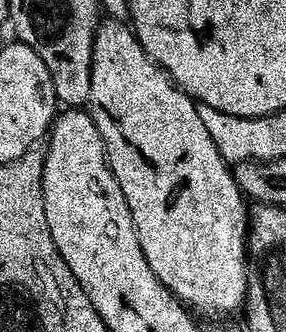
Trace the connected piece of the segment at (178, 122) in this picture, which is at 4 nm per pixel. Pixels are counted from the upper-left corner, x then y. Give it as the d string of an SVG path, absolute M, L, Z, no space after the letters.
M110 18L104 19L99 25L93 46L93 86L91 87L91 102L89 111L101 138L107 144L107 160L111 164L111 173L117 178L121 190L125 194L125 202L129 202L129 210L133 214L133 222L137 230L137 238L141 242L141 250L145 250L145 258L153 270L153 274L168 290L183 301L192 313L203 316L231 316L242 309L247 303L247 274L249 261L247 259L247 238L249 235L249 207L239 183L235 180L234 171L223 160L221 154L205 130L198 114L199 104L192 100L139 45L139 37L126 23Z

